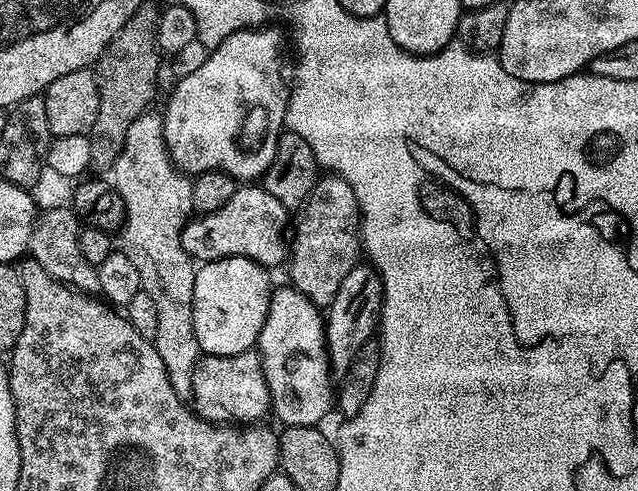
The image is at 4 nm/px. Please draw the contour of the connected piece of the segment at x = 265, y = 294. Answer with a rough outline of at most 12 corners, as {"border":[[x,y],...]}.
{"border":[[249,257],[202,264],[193,333],[205,355],[256,346],[272,272]]}

